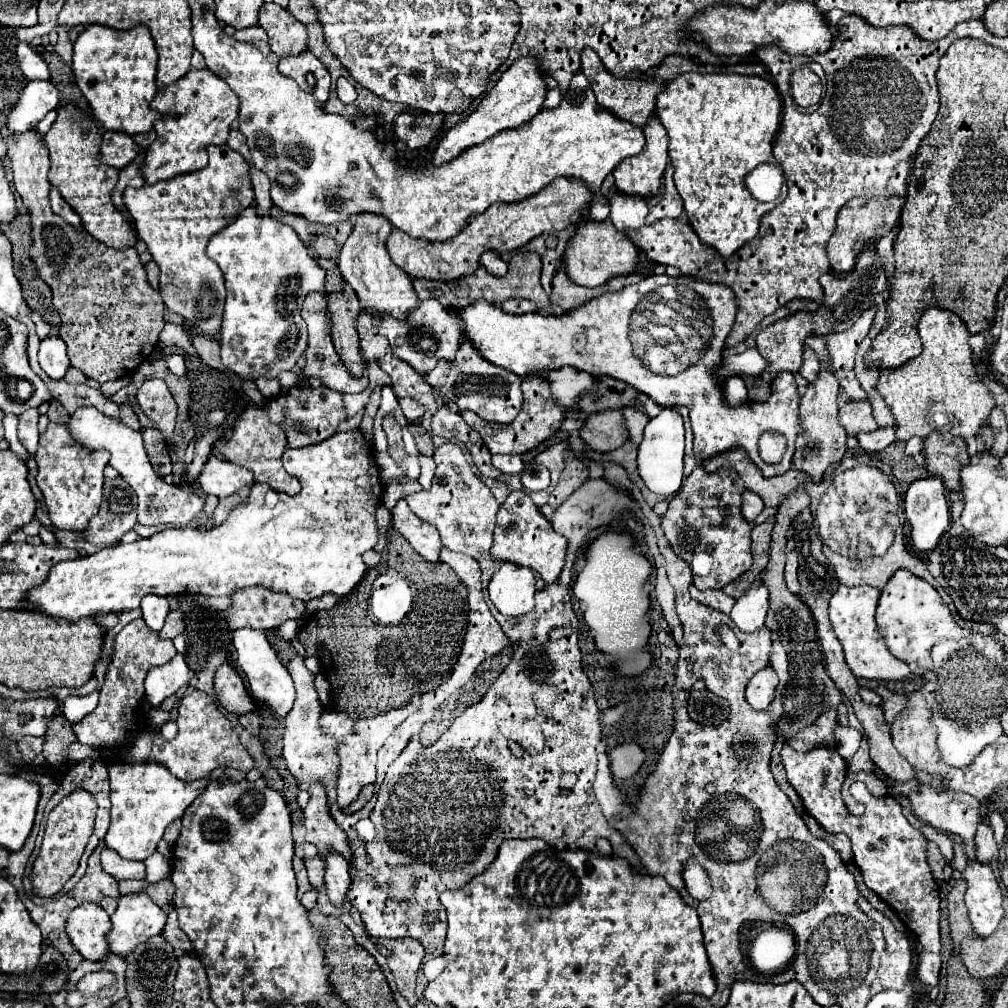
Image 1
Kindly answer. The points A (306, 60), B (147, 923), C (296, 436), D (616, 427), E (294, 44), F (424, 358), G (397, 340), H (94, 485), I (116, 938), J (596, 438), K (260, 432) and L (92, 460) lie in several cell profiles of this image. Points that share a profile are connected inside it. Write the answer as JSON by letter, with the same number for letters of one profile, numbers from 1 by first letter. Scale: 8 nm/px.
{"A":1,"B":2,"C":3,"D":4,"E":5,"F":6,"G":6,"H":7,"I":2,"J":4,"K":8,"L":7}

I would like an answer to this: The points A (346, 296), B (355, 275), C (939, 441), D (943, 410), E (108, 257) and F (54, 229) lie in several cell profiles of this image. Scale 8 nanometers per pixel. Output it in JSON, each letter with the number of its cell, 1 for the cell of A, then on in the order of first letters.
{"A":1,"B":2,"C":3,"D":4,"E":5,"F":5}

